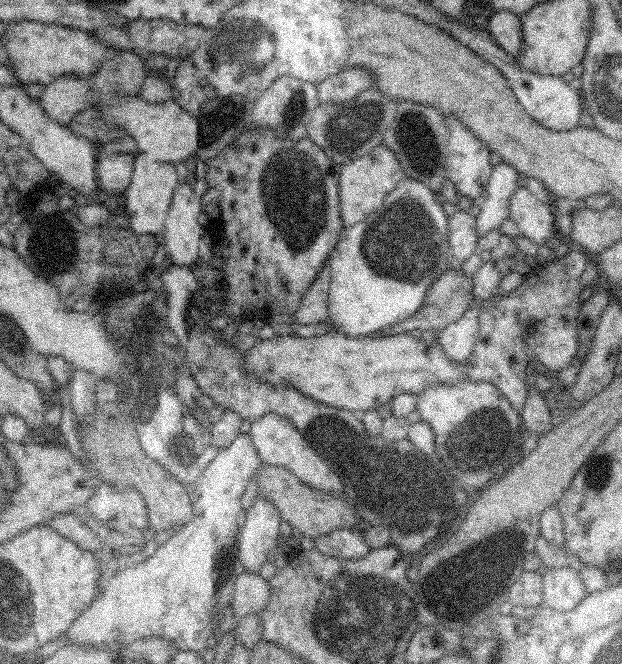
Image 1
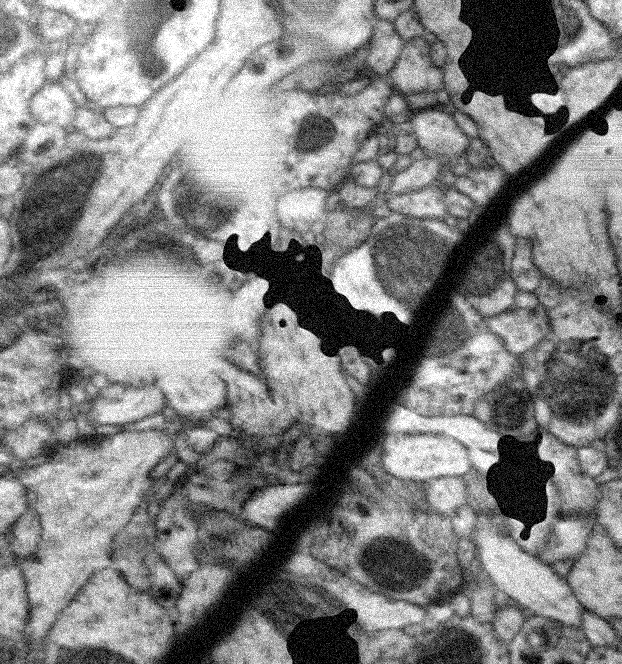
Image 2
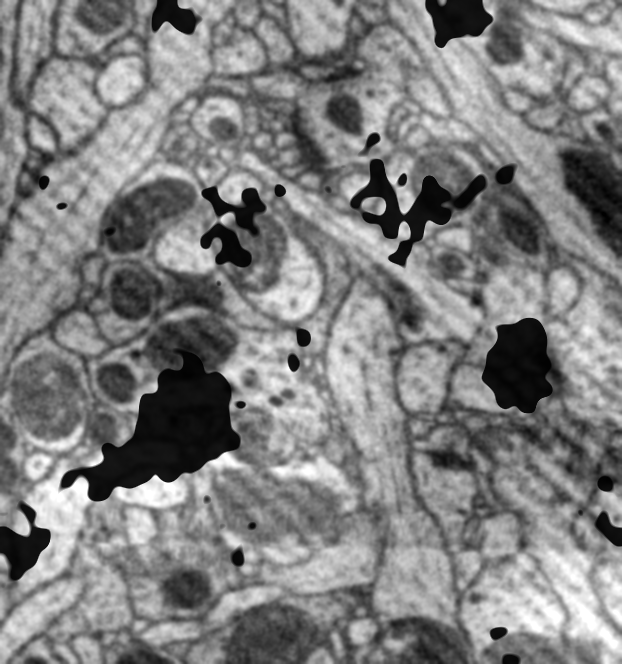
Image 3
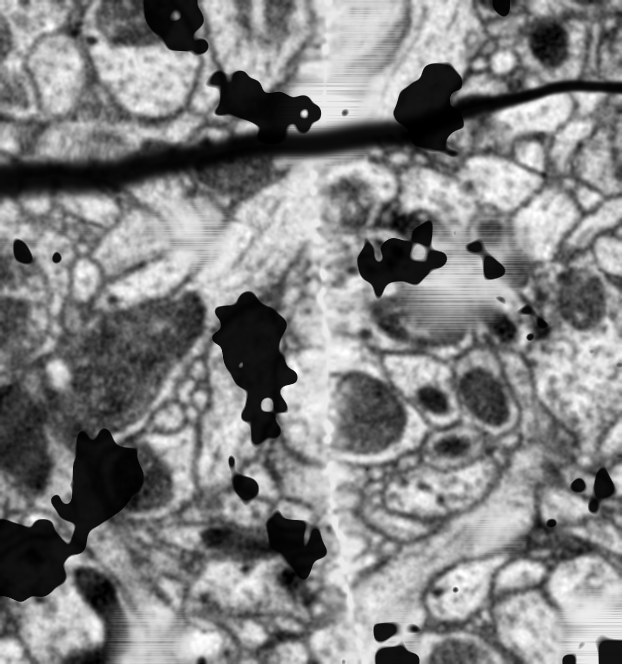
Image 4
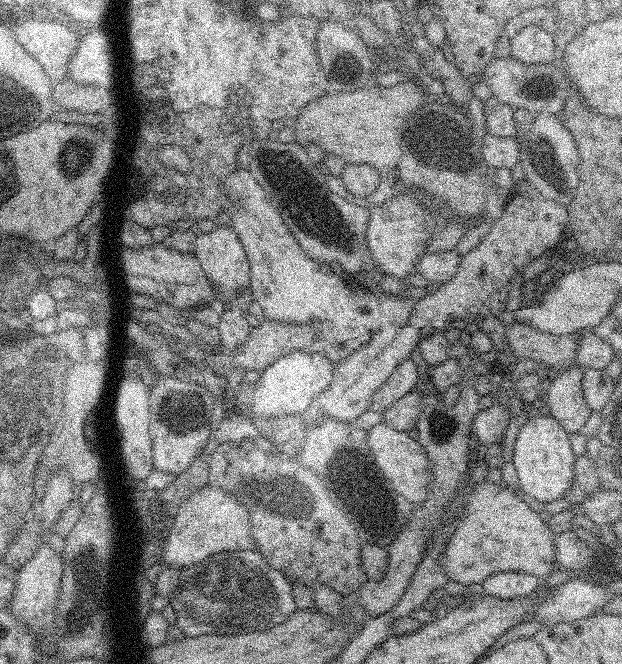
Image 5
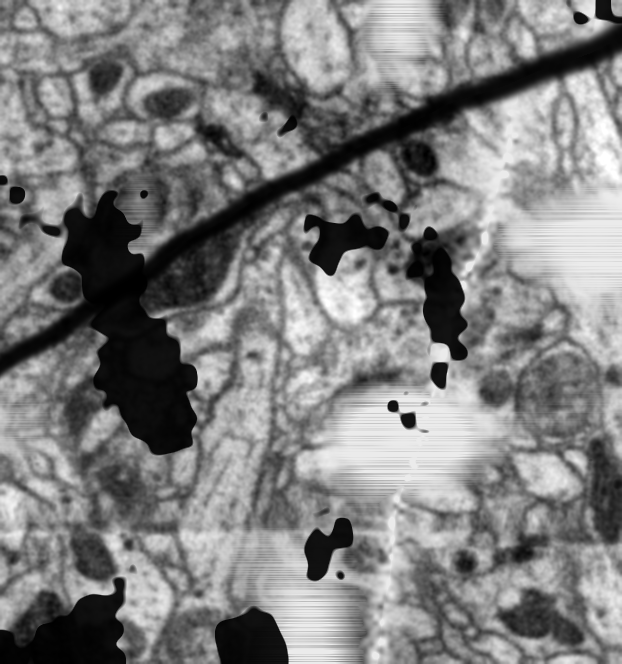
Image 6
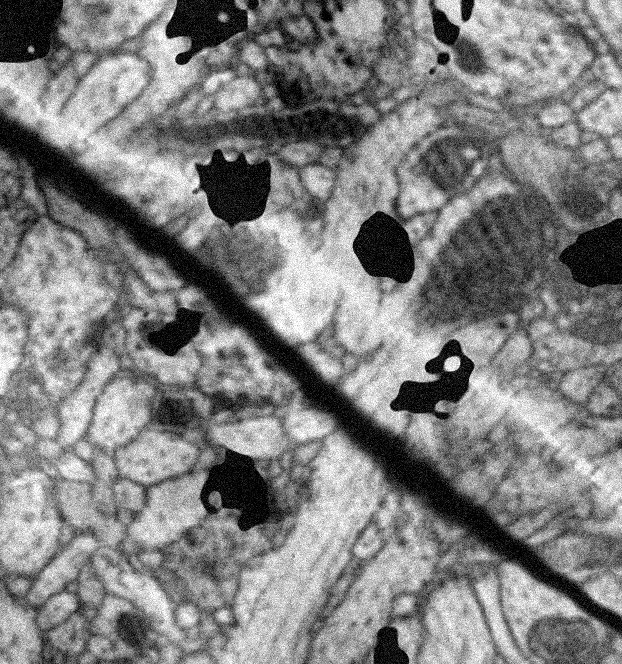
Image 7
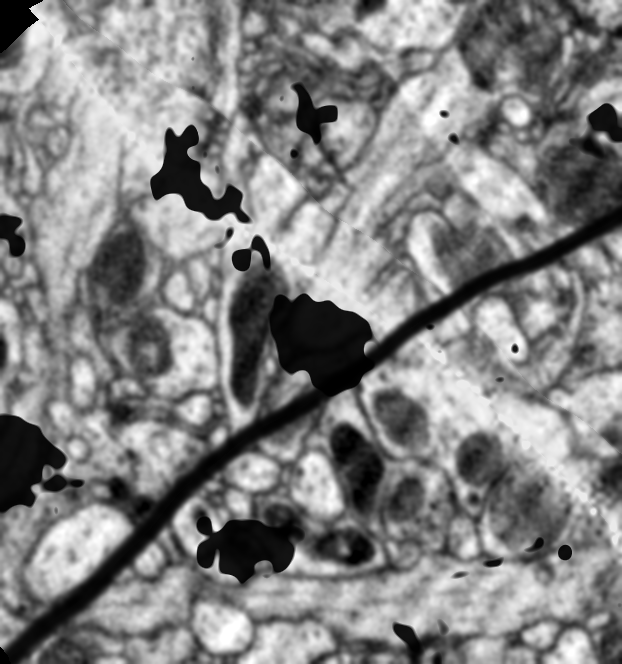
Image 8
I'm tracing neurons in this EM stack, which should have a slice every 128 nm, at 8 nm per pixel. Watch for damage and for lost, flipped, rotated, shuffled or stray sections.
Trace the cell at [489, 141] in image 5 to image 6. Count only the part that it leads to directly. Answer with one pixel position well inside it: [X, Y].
[167, 137]

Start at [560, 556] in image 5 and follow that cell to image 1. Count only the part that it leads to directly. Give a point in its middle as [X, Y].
[617, 85]

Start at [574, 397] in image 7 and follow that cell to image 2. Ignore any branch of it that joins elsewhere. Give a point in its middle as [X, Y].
[28, 442]

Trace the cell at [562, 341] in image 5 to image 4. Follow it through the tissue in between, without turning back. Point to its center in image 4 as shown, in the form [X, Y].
[287, 657]

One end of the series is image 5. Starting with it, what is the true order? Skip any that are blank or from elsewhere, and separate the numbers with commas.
5, 6, 8, 3, 2, 1, 4, 7

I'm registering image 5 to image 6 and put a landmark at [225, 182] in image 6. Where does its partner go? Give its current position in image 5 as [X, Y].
[464, 214]

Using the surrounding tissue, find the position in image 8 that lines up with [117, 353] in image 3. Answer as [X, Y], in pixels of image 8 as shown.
[451, 481]

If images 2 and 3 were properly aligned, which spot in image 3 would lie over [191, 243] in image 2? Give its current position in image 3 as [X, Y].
[464, 227]

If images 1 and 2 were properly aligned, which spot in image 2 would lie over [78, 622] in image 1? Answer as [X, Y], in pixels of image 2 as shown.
[60, 596]

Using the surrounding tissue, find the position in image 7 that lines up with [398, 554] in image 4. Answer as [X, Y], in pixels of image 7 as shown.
[167, 112]

